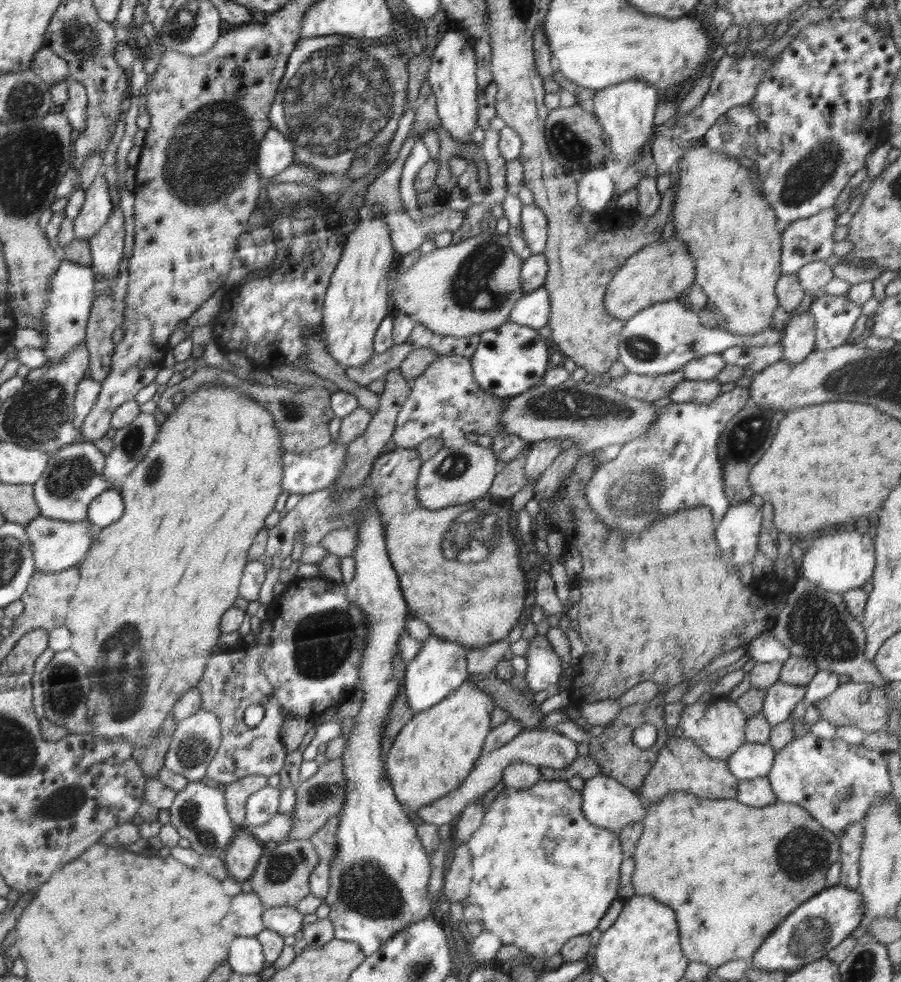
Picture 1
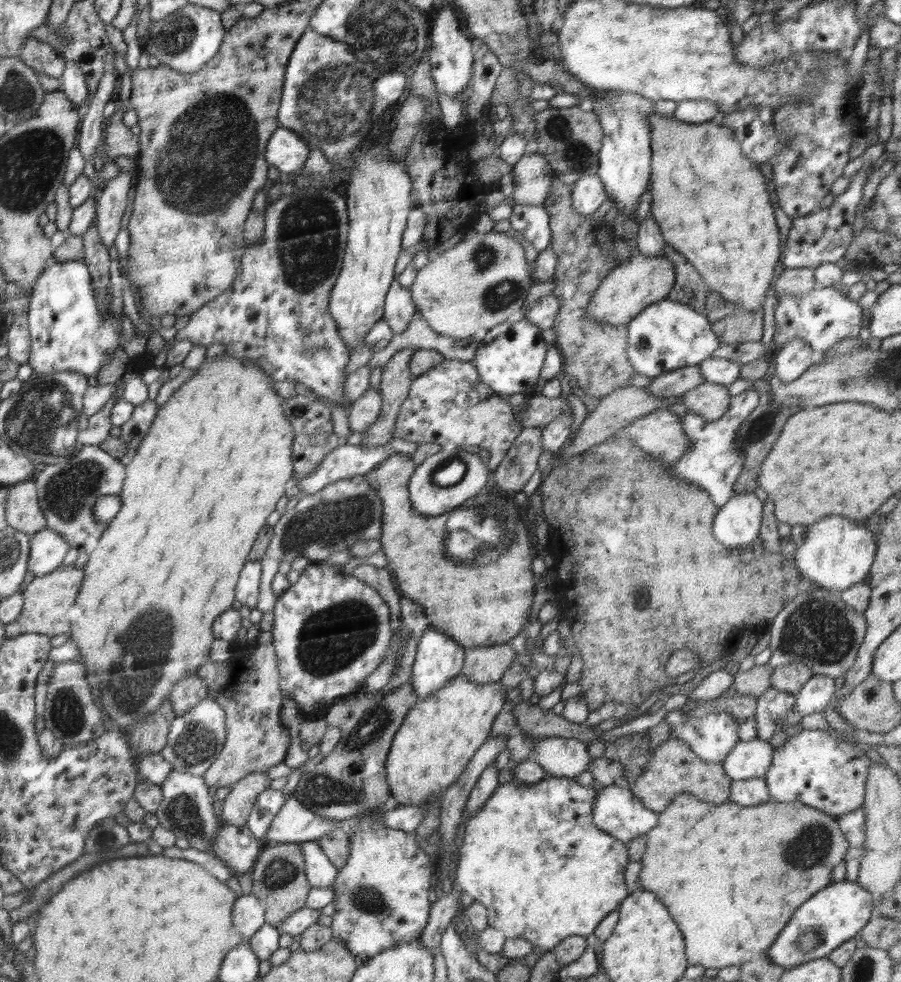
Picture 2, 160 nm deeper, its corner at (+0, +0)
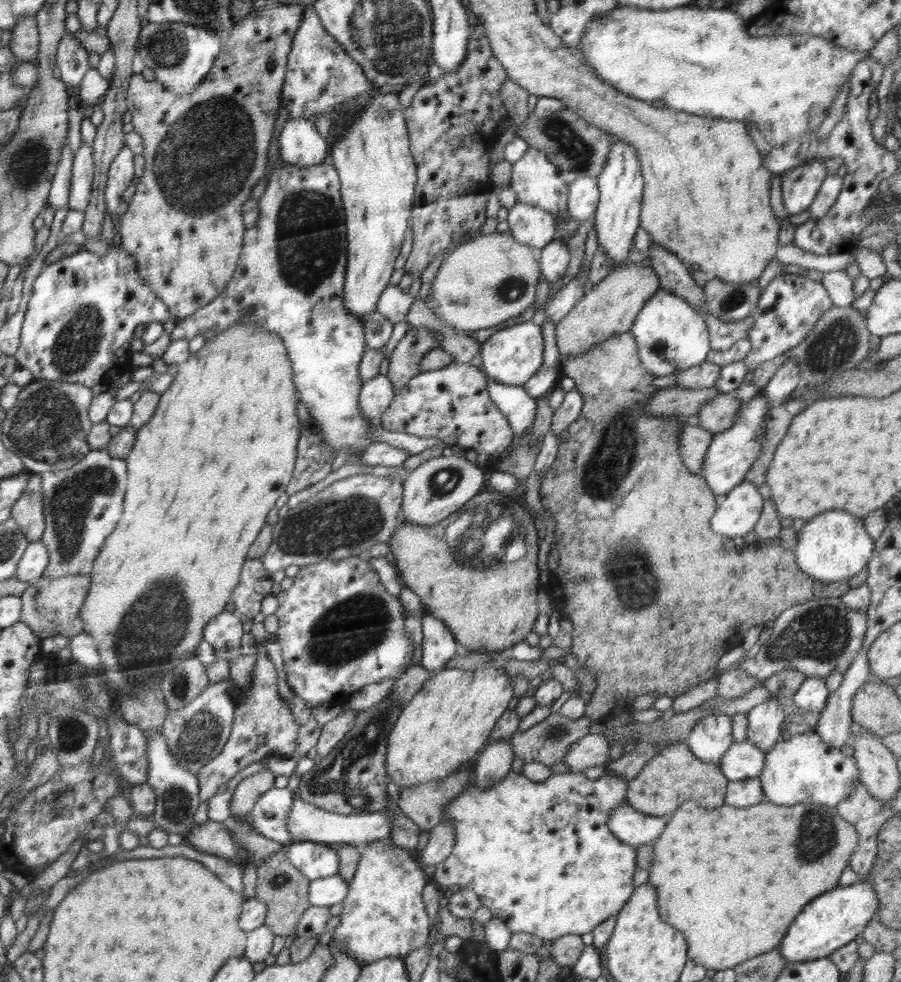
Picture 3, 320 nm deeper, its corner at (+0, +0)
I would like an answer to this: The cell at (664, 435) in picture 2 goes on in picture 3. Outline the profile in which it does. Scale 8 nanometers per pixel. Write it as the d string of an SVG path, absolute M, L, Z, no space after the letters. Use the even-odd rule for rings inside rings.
M678 419L678 423L681 424L681 435L679 436L679 453L682 457L684 467L692 474L694 475L700 475L702 474L702 465L708 450L708 447L710 446L710 443L713 439L713 434L710 431L704 430L699 425L689 425L686 423L685 419L680 421Z

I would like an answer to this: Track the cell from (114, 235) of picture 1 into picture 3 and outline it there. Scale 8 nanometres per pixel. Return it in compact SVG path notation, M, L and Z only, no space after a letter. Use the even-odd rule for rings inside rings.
M124 145L114 157L107 172L105 184L106 211L112 216L122 200L122 192L132 184L134 178L134 155Z

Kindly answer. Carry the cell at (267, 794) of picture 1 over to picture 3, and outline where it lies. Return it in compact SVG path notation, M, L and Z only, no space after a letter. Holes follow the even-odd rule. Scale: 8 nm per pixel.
M287 786L271 788L258 798L250 814L253 828L262 836L289 846L294 842L286 821L296 795Z

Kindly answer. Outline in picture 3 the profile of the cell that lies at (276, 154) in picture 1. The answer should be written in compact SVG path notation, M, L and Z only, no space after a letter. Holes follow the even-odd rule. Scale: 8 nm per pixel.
M290 119L278 137L280 160L288 164L307 167L323 166L329 161L330 146L326 143L325 135L321 134L314 121Z

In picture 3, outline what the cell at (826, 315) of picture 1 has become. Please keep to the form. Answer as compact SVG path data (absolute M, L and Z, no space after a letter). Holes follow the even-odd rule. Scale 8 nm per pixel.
M785 274L771 280L761 292L756 313L753 313L754 328L750 328L747 340L751 342L750 352L738 362L722 365L719 377L714 383L722 393L734 392L744 376L764 361L772 360L783 352L789 351L816 328L816 322L833 307L832 299L820 282L810 280L804 275Z

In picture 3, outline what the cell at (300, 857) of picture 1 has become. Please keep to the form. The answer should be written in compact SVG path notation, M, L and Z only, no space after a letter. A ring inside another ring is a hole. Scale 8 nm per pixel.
M284 845L282 850L269 856L257 868L257 883L255 897L267 904L267 915L264 925L276 936L282 936L286 940L291 940L297 934L297 922L302 913L311 905L309 903L308 880L291 862L287 855L288 849Z

